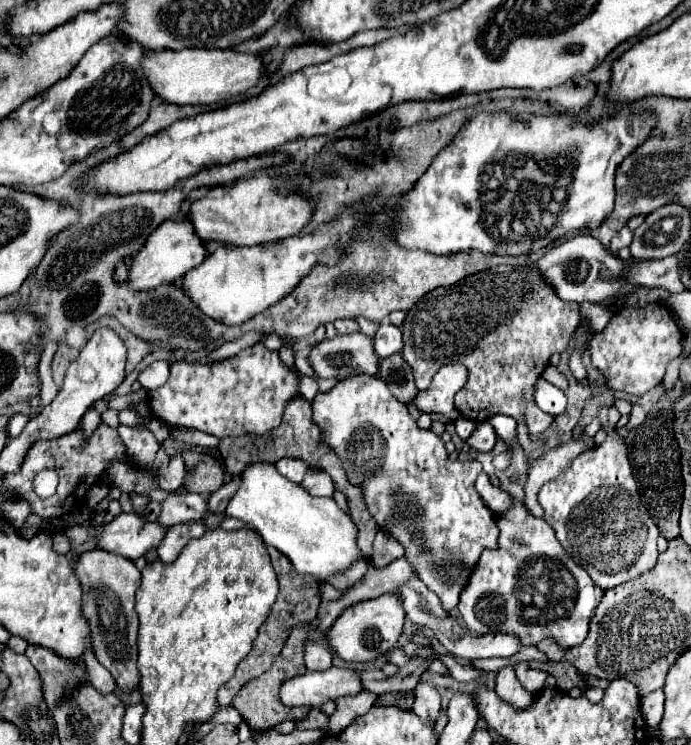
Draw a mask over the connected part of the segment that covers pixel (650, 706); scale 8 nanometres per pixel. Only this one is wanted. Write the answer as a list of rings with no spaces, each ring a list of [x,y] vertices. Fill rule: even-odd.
[[[657,689],[657,691],[643,697],[643,715],[645,715],[649,727],[657,727],[661,723],[663,703],[665,703],[663,689]]]

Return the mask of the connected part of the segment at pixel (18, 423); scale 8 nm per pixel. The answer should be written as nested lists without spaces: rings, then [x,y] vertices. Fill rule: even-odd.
[[[15,415],[15,417],[7,423],[7,435],[9,435],[9,439],[17,437],[17,435],[23,431],[23,427],[25,427],[27,421],[29,421],[29,415]]]

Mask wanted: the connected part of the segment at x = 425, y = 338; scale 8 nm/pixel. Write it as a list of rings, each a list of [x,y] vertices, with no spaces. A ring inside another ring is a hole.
[[[497,265],[487,271],[479,271],[461,279],[451,287],[437,287],[429,291],[407,311],[403,321],[403,359],[413,369],[417,389],[427,389],[433,375],[443,365],[461,363],[469,371],[467,383],[455,395],[455,409],[475,421],[489,421],[495,413],[505,413],[517,421],[525,421],[529,435],[539,435],[553,425],[555,417],[543,413],[535,405],[535,385],[541,373],[545,371],[549,357],[553,353],[563,353],[567,341],[575,333],[575,327],[581,323],[581,313],[577,303],[567,303],[559,299],[555,289],[539,275],[535,267],[529,265]]]

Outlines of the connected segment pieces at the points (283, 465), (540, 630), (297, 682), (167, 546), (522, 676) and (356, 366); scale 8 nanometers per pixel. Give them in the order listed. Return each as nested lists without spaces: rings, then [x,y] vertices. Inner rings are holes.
[[[279,459],[279,473],[283,475],[283,477],[287,477],[289,481],[293,481],[293,483],[301,483],[303,481],[303,477],[305,477],[305,473],[307,473],[307,463],[303,463],[303,461],[297,461],[297,459]]]
[[[511,495],[511,507],[499,513],[497,527],[499,549],[483,551],[459,595],[457,609],[465,625],[477,635],[515,633],[525,645],[537,645],[545,637],[553,637],[565,649],[581,645],[603,591],[565,557],[555,531],[533,517],[517,497]]]
[[[337,669],[303,673],[281,687],[281,701],[289,707],[311,705],[321,707],[327,701],[337,701],[339,697],[353,697],[365,691],[361,683],[361,671]]]
[[[197,519],[195,523],[183,523],[183,525],[175,525],[167,529],[167,535],[163,537],[163,541],[157,547],[157,555],[163,563],[173,563],[177,559],[177,555],[181,553],[181,549],[195,539],[197,535],[205,535],[207,533],[207,525],[205,519]]]
[[[519,663],[515,667],[517,679],[521,681],[521,685],[529,691],[529,693],[537,693],[543,689],[549,673],[547,671],[539,671],[539,669],[531,669],[527,663]]]
[[[351,333],[351,335],[337,335],[333,339],[323,339],[321,343],[313,345],[309,353],[309,365],[313,367],[319,379],[333,377],[337,381],[343,381],[355,375],[375,375],[379,359],[373,351],[373,341],[369,337],[361,333]]]

